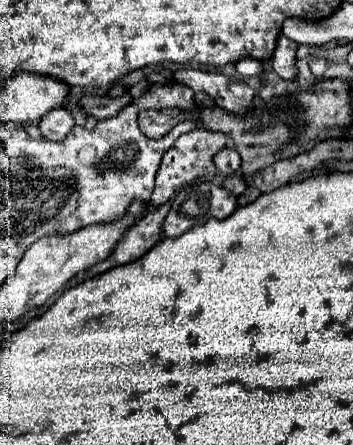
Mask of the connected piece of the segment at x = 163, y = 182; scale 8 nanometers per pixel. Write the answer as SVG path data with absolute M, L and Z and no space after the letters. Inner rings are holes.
M194 128L186 134L182 134L174 146L170 148L170 152L166 152L166 156L162 158L162 164L158 168L158 174L156 174L156 188L154 188L154 194L152 194L152 204L154 206L162 206L166 204L172 194L182 188L184 184L190 184L198 178L216 178L218 176L218 170L214 166L214 156L224 150L226 146L226 136L220 132L210 132L210 130L204 130L204 128Z

